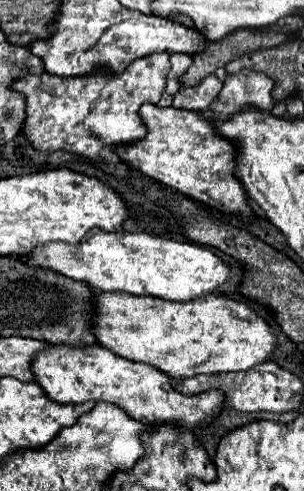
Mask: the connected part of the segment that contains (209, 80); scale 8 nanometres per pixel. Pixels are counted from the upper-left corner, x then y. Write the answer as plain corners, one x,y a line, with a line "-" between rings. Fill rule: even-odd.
211,74
211,76
203,78
197,86
183,88
181,92
177,92
173,98
173,106
185,108
185,110
197,110
197,112
207,110
211,106
211,102
219,96
221,86
223,84

